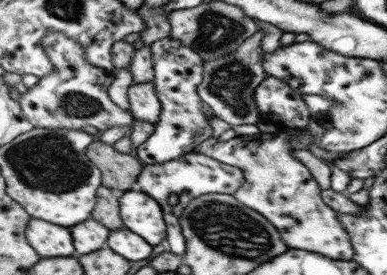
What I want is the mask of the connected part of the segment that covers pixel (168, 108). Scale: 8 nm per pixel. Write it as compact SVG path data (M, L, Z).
M170 36L152 43L151 51L154 60L152 83L160 100L161 112L151 136L134 150L134 155L144 165L166 163L188 152L196 152L197 146L212 136L210 119L203 113L203 102L197 92L202 82L204 60L192 48Z

